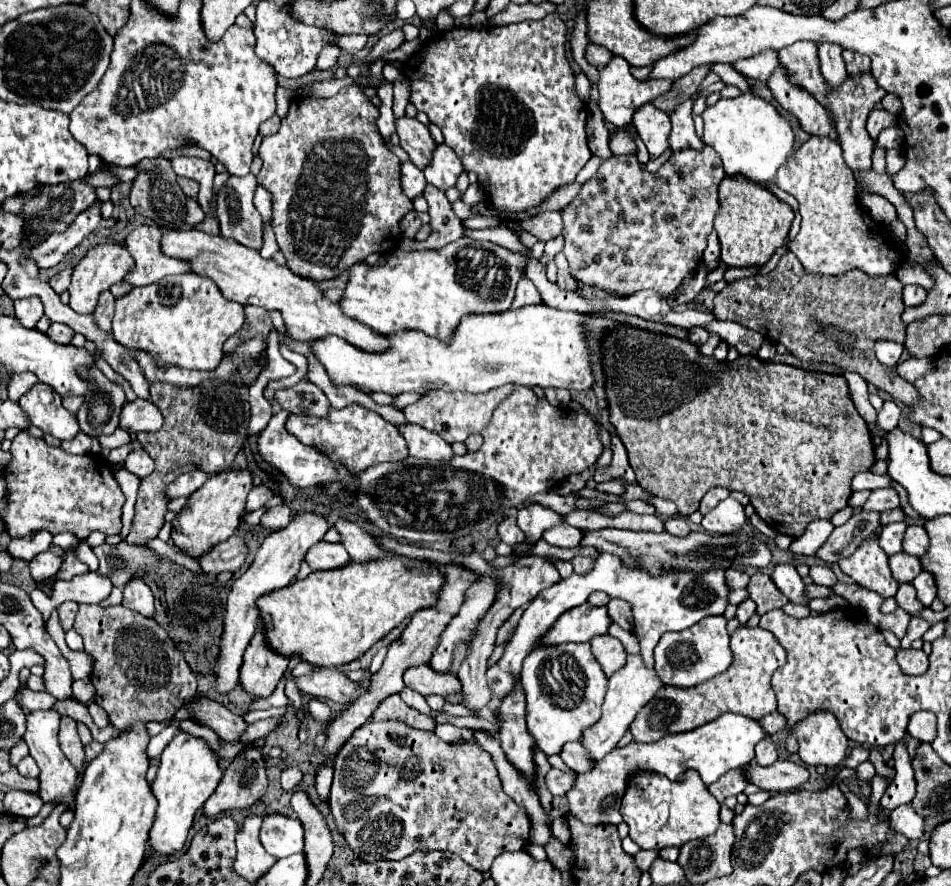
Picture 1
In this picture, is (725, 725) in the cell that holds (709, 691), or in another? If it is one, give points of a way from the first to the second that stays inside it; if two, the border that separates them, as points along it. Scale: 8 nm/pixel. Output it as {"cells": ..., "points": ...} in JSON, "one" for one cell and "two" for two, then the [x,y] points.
{"cells":"two","points":[[646,743],[654,743],[665,737],[665,735],[693,731],[693,729],[706,725],[728,712],[740,713],[760,720]]}

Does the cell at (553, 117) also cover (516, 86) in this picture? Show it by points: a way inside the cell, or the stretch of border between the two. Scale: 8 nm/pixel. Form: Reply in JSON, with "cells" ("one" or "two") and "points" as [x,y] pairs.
{"cells":"one","points":[[540,119],[538,112]]}

